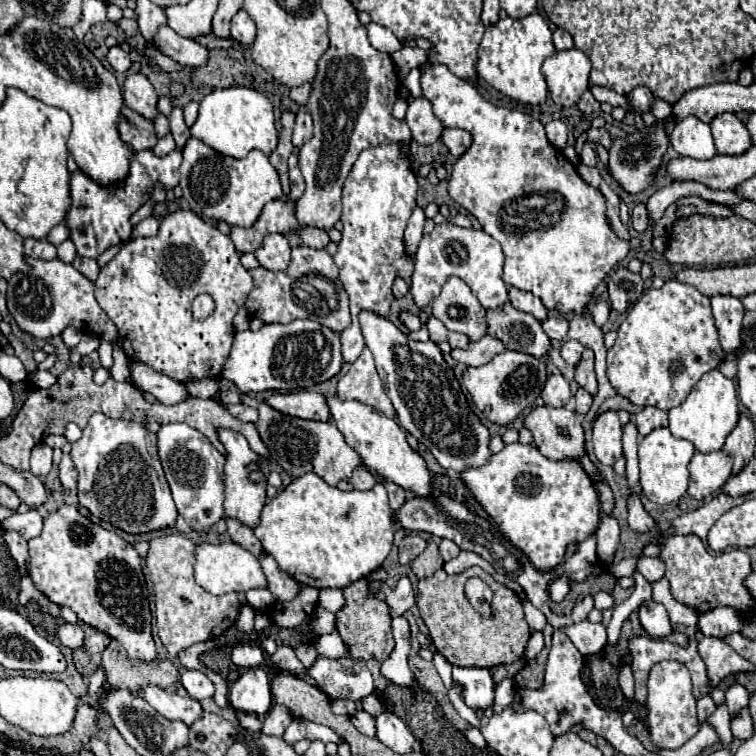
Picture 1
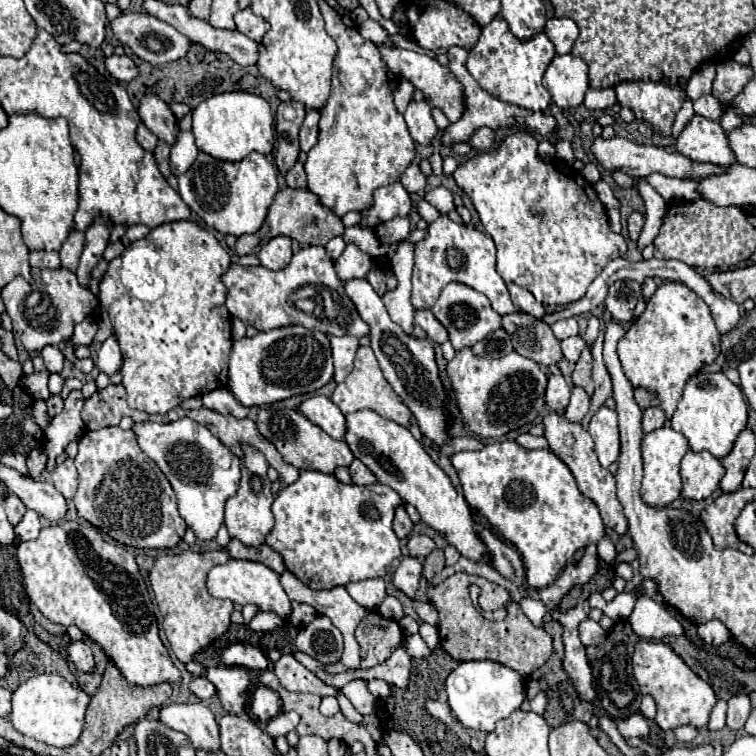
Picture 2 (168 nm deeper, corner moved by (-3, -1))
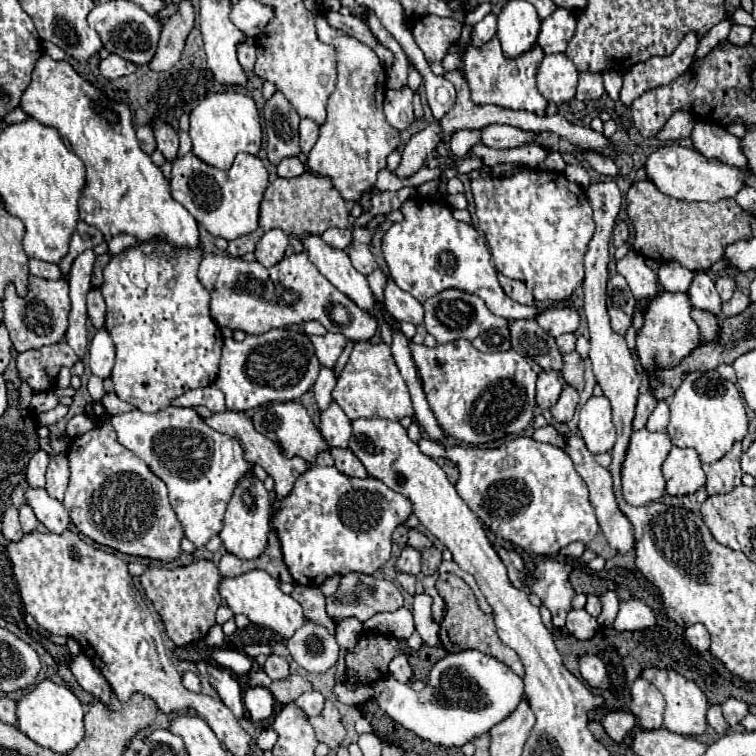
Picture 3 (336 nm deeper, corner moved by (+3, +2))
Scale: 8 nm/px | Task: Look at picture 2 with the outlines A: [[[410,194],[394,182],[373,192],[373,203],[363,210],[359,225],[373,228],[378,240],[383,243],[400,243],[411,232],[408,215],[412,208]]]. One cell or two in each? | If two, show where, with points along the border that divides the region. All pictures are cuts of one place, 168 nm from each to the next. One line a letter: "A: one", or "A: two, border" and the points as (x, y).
A: two, border (407, 217), (396, 215), (381, 222), (375, 229)

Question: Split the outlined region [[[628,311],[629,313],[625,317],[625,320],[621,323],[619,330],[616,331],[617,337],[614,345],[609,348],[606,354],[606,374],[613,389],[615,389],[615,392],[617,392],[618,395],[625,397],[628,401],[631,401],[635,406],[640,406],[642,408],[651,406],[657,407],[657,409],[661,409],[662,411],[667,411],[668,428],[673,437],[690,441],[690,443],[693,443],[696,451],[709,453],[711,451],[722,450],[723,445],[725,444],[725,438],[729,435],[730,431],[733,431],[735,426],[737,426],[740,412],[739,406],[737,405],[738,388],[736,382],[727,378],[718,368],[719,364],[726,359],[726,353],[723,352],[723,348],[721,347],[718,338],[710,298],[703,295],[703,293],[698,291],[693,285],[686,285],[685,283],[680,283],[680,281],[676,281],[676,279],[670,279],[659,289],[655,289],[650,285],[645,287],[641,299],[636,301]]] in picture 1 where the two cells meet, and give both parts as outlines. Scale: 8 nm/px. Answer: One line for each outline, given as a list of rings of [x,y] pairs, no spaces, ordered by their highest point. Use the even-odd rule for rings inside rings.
[[[670,279],[659,288],[645,287],[643,295],[628,310],[617,332],[616,341],[606,354],[606,374],[618,395],[622,395],[633,405],[642,408],[651,406],[662,411],[669,411],[681,405],[689,391],[699,379],[726,359],[721,347],[715,319],[713,318],[710,298],[703,295],[693,285]]]
[[[718,369],[705,373],[685,401],[668,411],[668,428],[676,439],[693,443],[696,451],[709,453],[722,450],[725,438],[733,431],[739,420],[738,388],[736,382]]]

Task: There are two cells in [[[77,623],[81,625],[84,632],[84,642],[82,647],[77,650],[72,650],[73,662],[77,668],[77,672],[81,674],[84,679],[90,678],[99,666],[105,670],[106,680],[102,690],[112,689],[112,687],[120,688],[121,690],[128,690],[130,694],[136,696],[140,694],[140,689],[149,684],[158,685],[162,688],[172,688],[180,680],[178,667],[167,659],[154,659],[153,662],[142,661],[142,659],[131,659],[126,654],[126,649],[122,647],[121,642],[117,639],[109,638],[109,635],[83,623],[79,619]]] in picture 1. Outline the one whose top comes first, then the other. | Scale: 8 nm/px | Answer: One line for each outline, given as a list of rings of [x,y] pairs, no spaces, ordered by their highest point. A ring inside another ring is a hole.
[[[79,619],[77,623],[83,629],[84,642],[82,647],[72,650],[72,657],[77,672],[87,680],[99,666],[102,666],[102,653],[107,645],[109,645],[110,638],[103,631],[99,631]]]
[[[113,638],[103,650],[102,668],[106,674],[103,691],[116,687],[128,690],[134,696],[149,684],[172,688],[180,680],[178,667],[171,661],[159,658],[153,662],[131,659],[121,642]]]

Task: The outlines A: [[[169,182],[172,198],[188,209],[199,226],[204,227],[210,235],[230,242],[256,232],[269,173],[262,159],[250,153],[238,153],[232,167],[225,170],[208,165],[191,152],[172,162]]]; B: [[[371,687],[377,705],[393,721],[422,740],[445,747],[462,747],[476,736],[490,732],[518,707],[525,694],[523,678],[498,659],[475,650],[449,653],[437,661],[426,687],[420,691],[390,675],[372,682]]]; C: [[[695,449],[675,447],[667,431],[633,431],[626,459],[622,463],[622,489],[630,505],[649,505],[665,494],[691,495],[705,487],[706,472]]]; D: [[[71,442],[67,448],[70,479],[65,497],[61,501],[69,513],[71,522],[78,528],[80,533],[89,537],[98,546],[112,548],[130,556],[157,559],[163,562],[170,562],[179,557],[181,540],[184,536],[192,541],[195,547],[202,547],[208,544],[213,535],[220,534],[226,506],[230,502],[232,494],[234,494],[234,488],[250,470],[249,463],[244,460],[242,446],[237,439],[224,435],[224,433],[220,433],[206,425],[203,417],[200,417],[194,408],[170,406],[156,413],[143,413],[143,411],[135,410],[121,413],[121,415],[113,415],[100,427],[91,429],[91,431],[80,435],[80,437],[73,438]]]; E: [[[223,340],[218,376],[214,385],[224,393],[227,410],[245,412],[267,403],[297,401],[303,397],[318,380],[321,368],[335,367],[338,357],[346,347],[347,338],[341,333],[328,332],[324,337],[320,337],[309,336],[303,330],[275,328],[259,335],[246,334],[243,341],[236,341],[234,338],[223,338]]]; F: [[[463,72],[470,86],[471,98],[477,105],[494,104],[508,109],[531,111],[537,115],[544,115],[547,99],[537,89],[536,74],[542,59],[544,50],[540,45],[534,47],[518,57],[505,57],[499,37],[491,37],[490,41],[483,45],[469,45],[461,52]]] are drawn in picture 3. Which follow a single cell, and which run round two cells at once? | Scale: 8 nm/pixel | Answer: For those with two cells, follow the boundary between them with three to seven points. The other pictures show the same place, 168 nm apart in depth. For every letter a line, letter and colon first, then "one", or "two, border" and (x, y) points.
A: one
B: one
C: two, border (673, 446), (661, 465), (666, 493)
D: two, border (108, 421), (116, 433), (117, 440), (129, 448), (165, 484), (171, 509), (185, 535)
E: two, border (309, 336), (309, 340), (313, 345), (313, 351), (321, 367)
F: one

